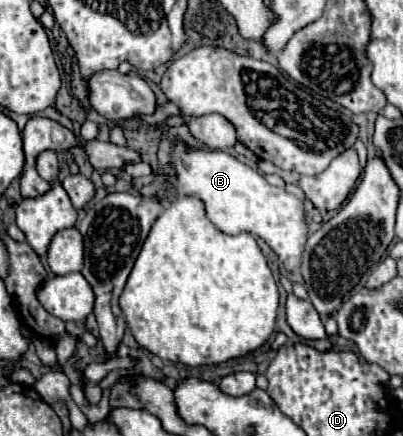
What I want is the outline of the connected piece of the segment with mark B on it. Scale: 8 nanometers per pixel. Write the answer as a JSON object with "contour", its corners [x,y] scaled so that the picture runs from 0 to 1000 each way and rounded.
{"contour":[[[439,321],[424,349],[439,399],[439,450],[484,450],[509,468],[514,500],[558,537],[623,532],[653,546],[702,596],[712,619],[737,619],[762,550],[762,514],[747,459],[707,436],[672,427],[658,408],[548,344],[489,344]]]}

